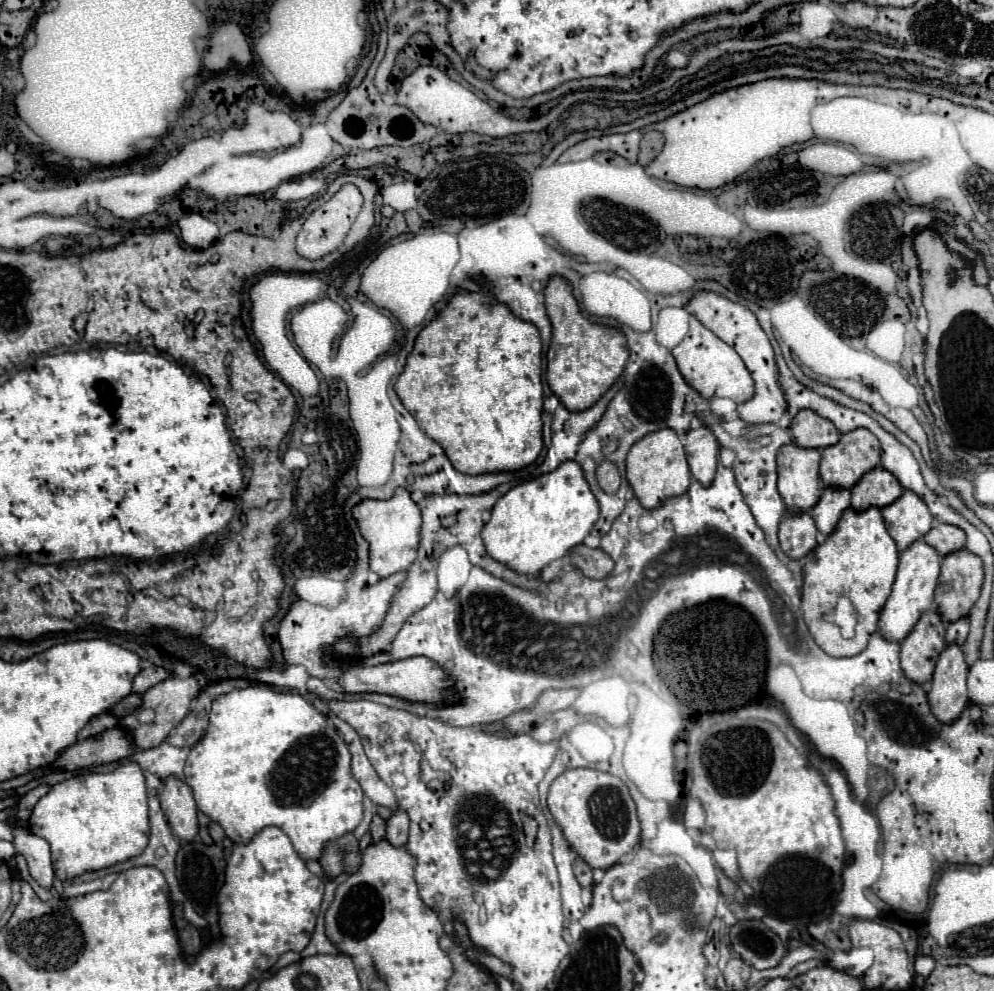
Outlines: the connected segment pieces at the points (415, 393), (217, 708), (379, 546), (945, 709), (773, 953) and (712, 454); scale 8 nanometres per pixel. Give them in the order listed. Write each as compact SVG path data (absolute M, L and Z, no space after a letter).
M456 293L450 299L450 303L446 305L446 309L434 321L430 321L416 337L414 349L406 359L406 367L404 367L402 375L398 377L398 381L394 383L394 391L400 397L402 405L416 419L420 429L444 449L450 463L460 473L502 473L502 469L520 471L520 469L532 465L542 451L542 403L544 403L544 395L542 395L542 377L540 377L540 363L542 363L540 355L542 355L542 341L540 341L538 329L532 323L516 319L506 305L502 305L494 299L490 299L490 307L488 307L482 301L480 293Z
M252 683L214 699L210 725L202 741L190 749L184 775L198 809L212 821L220 823L226 837L234 843L246 843L264 827L274 825L290 837L298 857L308 861L320 859L326 849L324 843L352 833L364 817L364 791L352 777L350 759L352 755L332 721L304 697L278 693L268 689L268 685Z
M398 489L388 501L362 501L354 509L354 517L362 531L362 537L370 543L370 569L380 577L388 577L398 571L406 571L418 553L420 535L420 509L410 499L406 489Z
M948 645L938 657L936 671L932 677L932 689L928 693L930 711L934 713L934 717L938 717L938 721L956 721L966 709L966 675L968 665L964 661L960 645Z
M738 921L730 929L730 945L754 969L776 967L786 953L786 943L762 921Z
M694 427L684 435L684 449L692 477L700 485L710 485L714 481L720 445L708 427Z

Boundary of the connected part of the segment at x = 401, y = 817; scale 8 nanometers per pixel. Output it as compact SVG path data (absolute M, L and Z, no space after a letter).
M396 811L390 819L388 819L388 827L386 827L386 841L392 843L394 847L404 847L408 841L408 815L404 811Z

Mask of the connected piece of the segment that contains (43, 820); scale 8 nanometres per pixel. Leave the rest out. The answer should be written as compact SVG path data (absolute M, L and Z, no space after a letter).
M126 763L112 773L88 773L56 783L34 805L30 831L50 843L54 873L62 881L136 857L146 849L150 835L148 795L140 765Z

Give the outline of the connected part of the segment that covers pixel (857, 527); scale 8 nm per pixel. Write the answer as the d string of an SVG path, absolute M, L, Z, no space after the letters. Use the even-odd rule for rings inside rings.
M870 507L860 513L846 509L836 531L822 545L818 545L808 559L810 563L804 563L802 613L814 641L832 657L858 655L866 649L870 635L878 629L878 617L890 595L898 567L898 549L886 531L880 509ZM830 593L836 597L848 597L854 603L858 623L852 639L844 639L838 627L824 619L824 615L830 613Z

